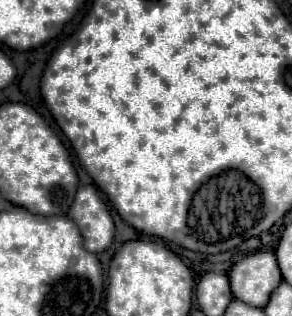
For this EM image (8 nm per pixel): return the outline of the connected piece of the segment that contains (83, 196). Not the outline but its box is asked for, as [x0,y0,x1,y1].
[67,186,115,252]

